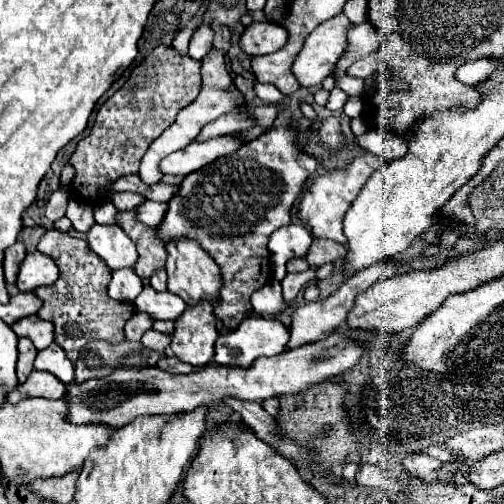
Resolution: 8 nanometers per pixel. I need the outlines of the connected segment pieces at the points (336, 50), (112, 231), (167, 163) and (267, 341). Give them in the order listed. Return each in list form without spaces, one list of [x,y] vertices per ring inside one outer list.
[[[344,14],[322,22],[304,42],[304,48],[294,60],[292,72],[301,87],[309,88],[320,84],[332,74],[332,68],[340,54],[346,50],[346,30],[350,20]]]
[[[94,224],[88,232],[86,232],[88,244],[90,248],[112,268],[112,270],[120,270],[120,268],[132,268],[138,260],[138,252],[136,252],[136,244],[126,236],[126,232],[118,226],[100,226]]]
[[[218,136],[206,142],[192,142],[182,150],[172,152],[160,162],[160,172],[164,176],[186,176],[188,172],[196,172],[198,168],[210,164],[214,158],[226,156],[240,146],[238,138]]]
[[[258,314],[248,316],[236,330],[230,334],[224,334],[216,340],[216,364],[226,364],[226,366],[250,366],[252,360],[258,356],[272,356],[280,354],[286,350],[290,340],[290,330],[276,318],[262,318]]]

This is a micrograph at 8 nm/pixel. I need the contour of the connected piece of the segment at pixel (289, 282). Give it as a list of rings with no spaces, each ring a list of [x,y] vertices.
[[[309,268],[306,272],[300,272],[300,274],[286,274],[286,278],[282,280],[282,290],[284,290],[284,300],[286,300],[286,306],[290,306],[290,302],[296,298],[296,294],[302,290],[302,286],[308,282],[308,280],[314,280],[316,278],[316,270],[318,268]]]

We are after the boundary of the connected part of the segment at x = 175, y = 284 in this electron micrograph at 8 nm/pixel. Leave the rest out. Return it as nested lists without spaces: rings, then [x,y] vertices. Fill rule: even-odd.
[[[178,240],[170,242],[166,246],[168,260],[166,260],[166,272],[168,272],[168,290],[178,294],[186,306],[196,306],[200,302],[210,302],[216,306],[220,302],[220,288],[222,288],[222,274],[218,264],[200,248],[198,242],[194,240]]]

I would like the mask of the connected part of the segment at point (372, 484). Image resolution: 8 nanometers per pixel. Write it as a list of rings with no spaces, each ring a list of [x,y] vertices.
[[[362,464],[356,480],[360,480],[360,484],[368,486],[368,488],[384,488],[386,486],[386,476],[382,472],[382,468],[374,466],[374,464]]]

